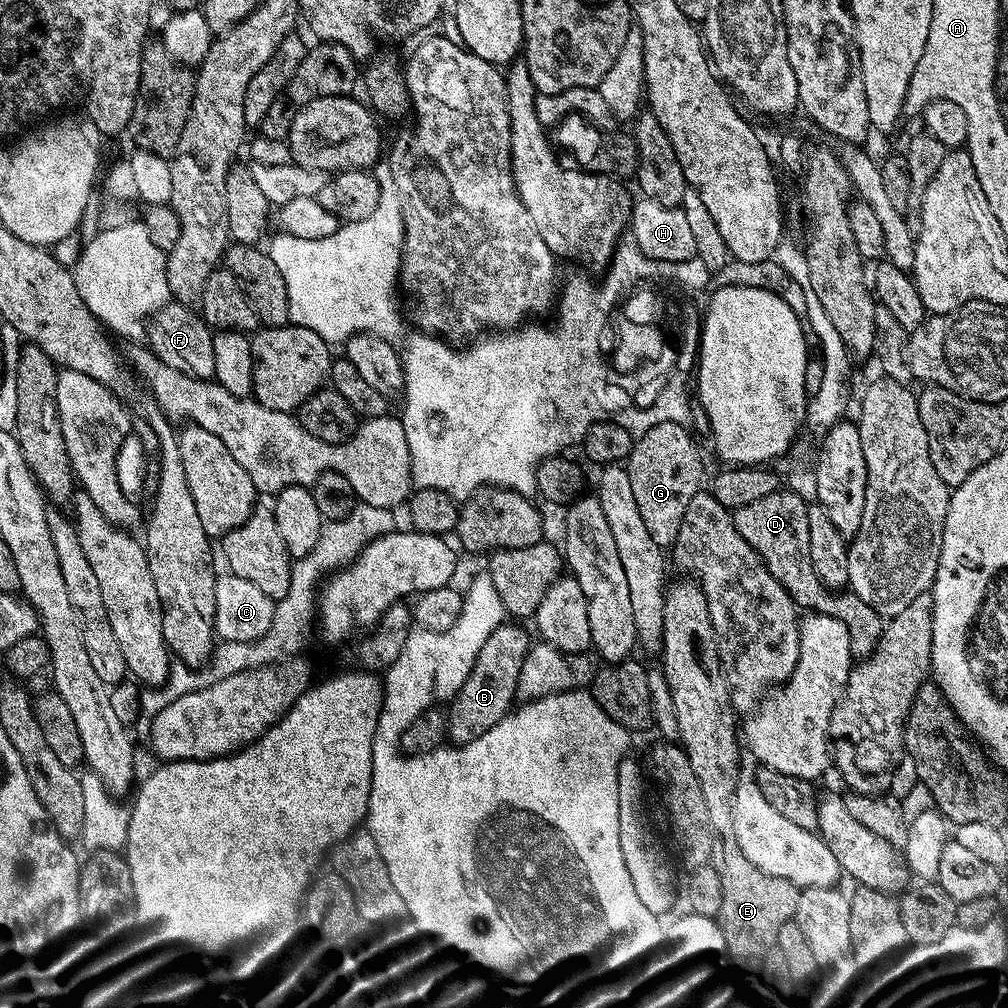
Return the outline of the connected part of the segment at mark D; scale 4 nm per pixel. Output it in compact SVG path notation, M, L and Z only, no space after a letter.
M781 490L735 509L732 521L738 534L742 534L742 538L746 538L746 542L750 542L750 546L754 546L757 554L764 559L764 565L770 574L774 574L778 588L789 605L809 608L818 614L826 614L826 618L842 622L853 649L865 648L873 639L878 617L846 582L824 580L814 562L814 550L810 550L804 505L805 502L792 492Z

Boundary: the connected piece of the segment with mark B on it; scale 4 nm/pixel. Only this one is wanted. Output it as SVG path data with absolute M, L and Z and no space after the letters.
M519 623L500 624L498 630L494 630L494 634L486 638L482 650L478 650L478 658L474 658L474 666L466 682L462 682L462 686L447 705L446 736L453 745L468 743L478 738L513 711L512 700L517 699L518 674L522 674L522 662L530 647L527 630L516 624Z

